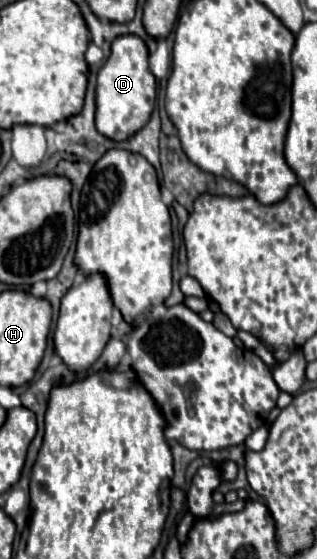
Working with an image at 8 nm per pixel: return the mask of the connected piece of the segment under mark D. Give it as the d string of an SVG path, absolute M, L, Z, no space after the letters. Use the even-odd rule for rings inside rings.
M135 34L117 36L111 44L111 56L97 76L97 112L95 124L103 136L111 140L125 140L143 128L155 106L155 76L149 68L149 48L145 40Z

